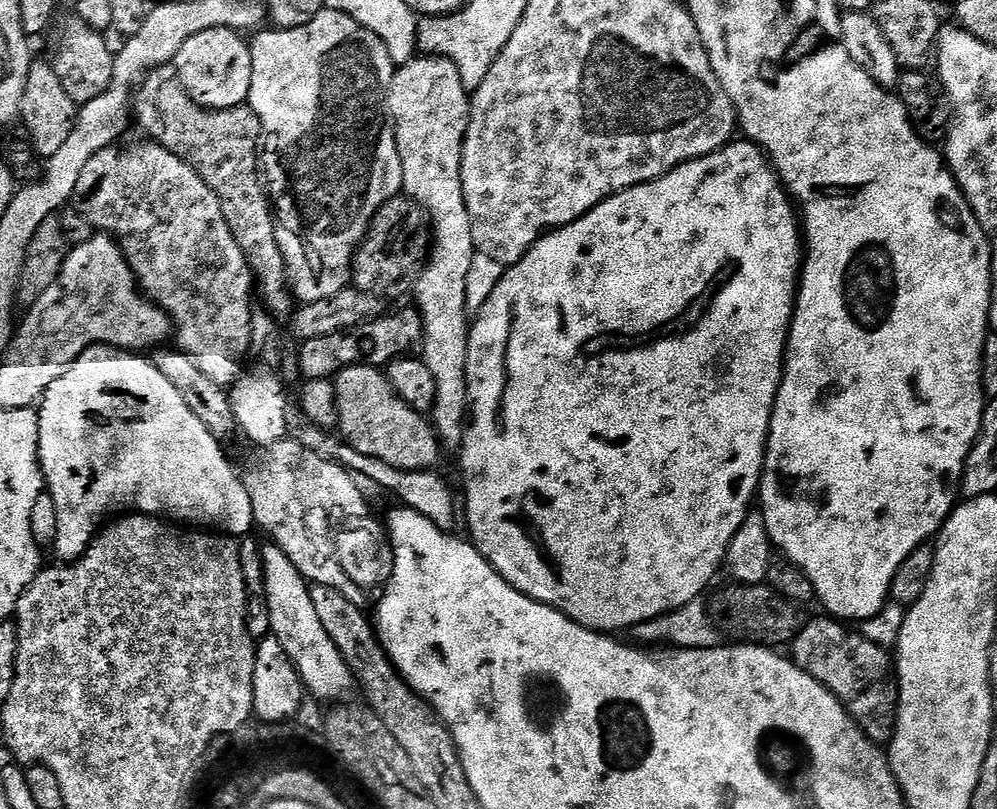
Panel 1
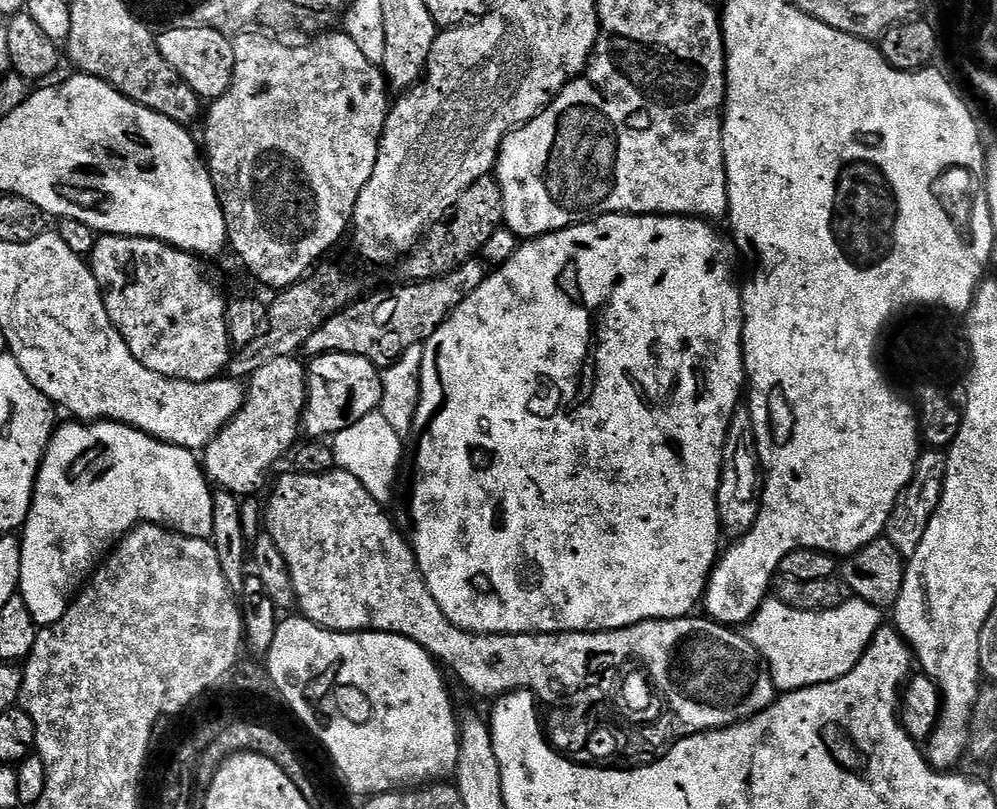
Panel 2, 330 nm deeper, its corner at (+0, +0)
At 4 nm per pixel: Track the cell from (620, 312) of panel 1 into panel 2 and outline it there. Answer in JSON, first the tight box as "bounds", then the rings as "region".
{"bounds":[410,214,746,636],"region":[[[613,214],[613,215],[610,215],[610,216],[597,216],[597,217],[596,217],[596,219],[595,219],[595,220],[588,220],[588,221],[587,221],[587,222],[586,222],[586,223],[584,223],[584,224],[571,224],[571,226],[570,226],[570,227],[568,227],[568,228],[564,228],[564,229],[563,229],[563,230],[562,230],[562,231],[560,231],[560,232],[551,232],[551,233],[550,233],[550,234],[546,234],[546,235],[545,235],[545,236],[537,236],[537,237],[535,237],[535,238],[528,238],[528,239],[525,239],[525,240],[524,240],[524,241],[523,241],[523,243],[521,243],[521,244],[520,244],[520,245],[519,245],[519,247],[517,247],[517,250],[516,250],[516,252],[515,252],[515,253],[514,253],[514,254],[513,254],[513,256],[512,256],[512,257],[510,257],[510,258],[509,258],[509,260],[508,260],[508,261],[506,261],[506,263],[504,263],[504,264],[502,264],[502,265],[499,265],[499,267],[497,267],[497,268],[496,268],[496,269],[495,269],[495,270],[492,270],[492,271],[489,271],[489,272],[488,272],[488,273],[487,273],[487,275],[485,275],[485,278],[484,278],[484,281],[483,281],[483,282],[482,282],[482,286],[478,286],[478,290],[474,290],[474,294],[470,294],[470,298],[466,298],[466,299],[465,299],[465,300],[464,300],[464,301],[463,301],[463,302],[462,302],[462,303],[461,303],[461,304],[459,304],[459,305],[458,305],[458,306],[457,306],[457,308],[456,308],[456,309],[455,309],[455,310],[453,310],[453,311],[452,311],[452,312],[451,312],[451,314],[449,314],[449,315],[448,315],[448,317],[447,317],[447,318],[446,318],[446,319],[444,319],[444,321],[443,321],[443,322],[442,322],[442,326],[438,326],[438,330],[434,330],[434,334],[433,334],[433,335],[432,335],[432,336],[430,336],[430,337],[428,337],[428,339],[427,339],[427,341],[426,341],[426,343],[425,343],[425,344],[424,344],[424,345],[423,345],[423,347],[424,347],[424,361],[423,361],[423,362],[422,362],[422,366],[421,366],[421,372],[420,372],[420,377],[419,377],[419,378],[420,378],[420,394],[421,394],[421,397],[422,397],[422,399],[421,399],[421,401],[420,401],[420,403],[419,403],[419,413],[418,413],[418,416],[419,416],[419,419],[420,419],[420,420],[421,420],[421,421],[423,421],[423,419],[424,419],[424,420],[428,420],[428,425],[426,425],[426,426],[425,426],[425,428],[424,428],[424,433],[422,433],[422,434],[421,434],[421,436],[420,436],[420,445],[418,445],[418,446],[417,446],[417,448],[416,448],[416,464],[417,464],[417,466],[418,466],[418,467],[420,467],[420,469],[418,469],[418,470],[417,470],[417,472],[416,472],[416,481],[414,481],[414,482],[413,482],[413,484],[412,484],[412,536],[411,536],[411,535],[410,535],[410,547],[411,547],[411,549],[412,549],[412,551],[413,551],[413,552],[415,552],[415,554],[416,554],[416,564],[417,564],[417,565],[418,565],[418,566],[419,566],[419,567],[420,567],[420,572],[421,572],[421,574],[423,574],[423,576],[424,576],[424,580],[425,580],[425,582],[427,582],[427,583],[428,583],[428,589],[429,589],[429,590],[430,590],[430,594],[431,594],[431,595],[432,595],[432,596],[433,596],[433,598],[434,598],[434,599],[435,599],[435,600],[436,600],[436,601],[437,601],[437,602],[438,602],[438,606],[439,606],[439,607],[440,607],[440,609],[441,609],[441,610],[442,610],[442,614],[446,614],[446,618],[447,618],[447,619],[448,619],[448,620],[449,620],[449,621],[450,621],[450,623],[451,623],[451,624],[457,624],[457,626],[458,626],[458,627],[460,627],[460,628],[464,628],[464,629],[465,629],[465,630],[467,630],[467,631],[468,631],[468,632],[485,632],[485,633],[486,633],[486,635],[488,635],[488,636],[501,636],[501,635],[502,635],[502,634],[518,634],[518,633],[519,633],[519,632],[530,632],[530,633],[534,633],[534,632],[609,632],[609,631],[610,631],[610,630],[618,630],[618,629],[619,629],[619,628],[629,628],[629,627],[630,627],[630,626],[634,626],[634,625],[635,625],[635,624],[641,624],[641,622],[642,622],[642,621],[644,621],[644,620],[680,620],[680,619],[681,619],[681,618],[682,618],[682,617],[683,617],[683,616],[686,616],[686,615],[689,615],[689,613],[691,613],[691,612],[692,612],[692,611],[693,611],[693,609],[695,609],[695,608],[692,608],[692,607],[694,607],[694,606],[695,606],[695,604],[696,604],[696,607],[697,607],[697,605],[699,605],[699,604],[700,604],[700,603],[701,603],[701,600],[702,600],[702,597],[703,597],[703,595],[704,595],[704,593],[705,593],[705,591],[706,591],[706,589],[707,589],[707,587],[708,587],[708,577],[709,577],[709,576],[711,576],[711,574],[712,574],[712,569],[713,569],[713,568],[715,568],[715,567],[716,567],[716,562],[717,562],[717,559],[718,559],[718,553],[719,553],[719,552],[720,552],[720,551],[721,551],[721,548],[720,548],[720,544],[719,544],[719,540],[720,540],[720,536],[721,536],[721,537],[722,537],[722,529],[721,529],[721,525],[720,525],[720,516],[719,516],[719,502],[718,502],[718,500],[717,500],[717,492],[718,492],[718,490],[719,490],[719,486],[720,486],[720,471],[721,471],[721,470],[722,470],[722,468],[723,468],[723,450],[724,450],[724,447],[725,447],[725,446],[726,446],[726,440],[727,440],[727,434],[728,434],[728,427],[729,427],[729,426],[730,426],[730,424],[731,424],[731,420],[732,420],[732,416],[733,416],[733,415],[734,415],[734,413],[735,413],[735,412],[736,412],[736,410],[737,410],[737,408],[739,408],[739,407],[741,407],[741,404],[742,404],[742,400],[740,400],[740,391],[742,391],[742,390],[743,390],[743,388],[744,388],[744,384],[745,384],[745,388],[746,388],[746,369],[745,369],[745,366],[744,366],[744,322],[743,322],[743,319],[742,319],[742,296],[741,296],[741,293],[740,293],[740,292],[739,292],[739,291],[738,291],[738,284],[737,284],[737,288],[736,288],[736,284],[735,284],[735,282],[734,282],[734,281],[732,281],[732,276],[731,276],[731,272],[732,272],[732,252],[733,252],[733,253],[734,253],[734,248],[733,248],[733,245],[732,245],[732,244],[731,244],[731,243],[729,243],[729,241],[728,241],[728,244],[729,244],[729,245],[728,245],[728,244],[727,244],[727,242],[726,242],[726,241],[724,241],[724,240],[723,240],[723,238],[722,238],[722,237],[720,237],[720,236],[719,236],[719,234],[718,234],[718,233],[716,233],[716,232],[715,232],[715,230],[714,230],[714,229],[712,229],[712,228],[715,228],[715,227],[713,227],[713,225],[712,225],[712,224],[711,224],[711,223],[709,223],[709,221],[707,221],[707,220],[705,220],[705,219],[703,219],[703,218],[697,218],[697,217],[695,217],[695,216],[630,216],[630,215],[627,215],[627,214]]]}

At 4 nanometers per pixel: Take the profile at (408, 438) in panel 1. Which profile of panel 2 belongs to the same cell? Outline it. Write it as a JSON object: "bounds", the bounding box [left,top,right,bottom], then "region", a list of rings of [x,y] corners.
{"bounds":[202,356,308,498],"region":[[[296,356],[274,358],[251,373],[252,381],[247,381],[244,403],[240,405],[238,414],[202,452],[202,467],[209,481],[217,489],[232,492],[238,498],[253,495],[257,491],[256,487],[259,486],[260,479],[271,470],[272,463],[282,459],[287,454],[288,447],[290,452],[293,445],[297,443],[296,435],[301,435],[302,432],[304,405],[308,398],[306,368],[298,361]]]}

